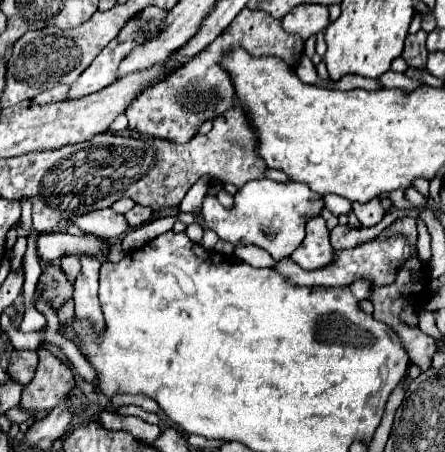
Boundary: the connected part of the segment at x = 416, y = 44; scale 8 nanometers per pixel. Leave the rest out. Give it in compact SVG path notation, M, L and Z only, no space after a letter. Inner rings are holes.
M418 31L416 35L408 35L406 37L406 47L402 53L402 59L416 69L424 69L426 67L426 57L428 57L428 49L426 49L426 33Z

